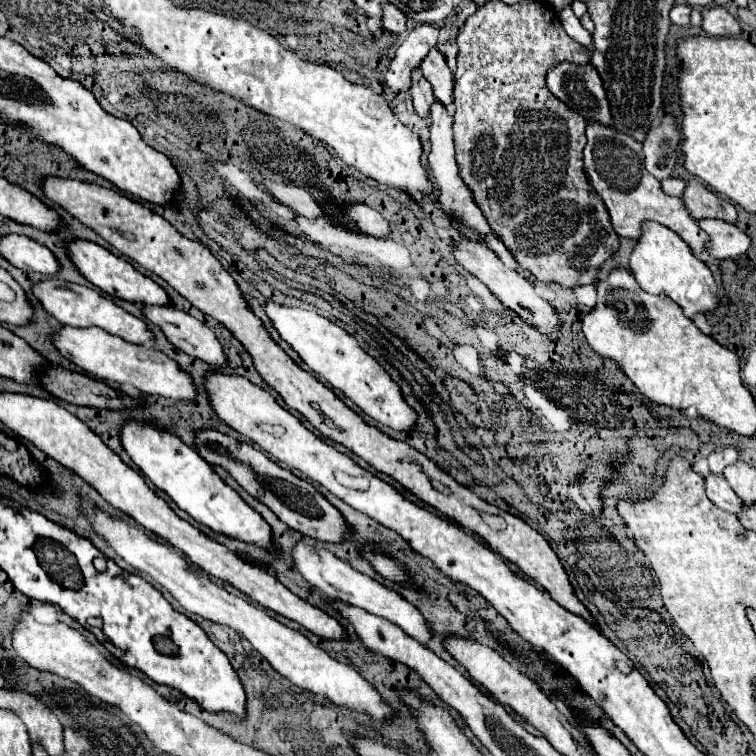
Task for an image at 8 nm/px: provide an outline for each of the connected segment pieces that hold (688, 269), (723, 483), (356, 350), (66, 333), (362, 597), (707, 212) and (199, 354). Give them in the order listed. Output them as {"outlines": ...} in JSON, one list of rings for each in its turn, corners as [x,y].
{"outlines":[[[[642,222],[642,234],[630,254],[630,270],[642,290],[650,294],[668,294],[688,318],[694,312],[712,312],[718,308],[718,288],[710,268],[692,254],[692,248],[670,228],[656,222]]],[[[708,474],[704,478],[704,486],[706,486],[706,494],[708,498],[720,506],[722,510],[730,512],[730,514],[738,514],[740,512],[740,498],[736,498],[734,490],[728,486],[728,480],[722,474]]],[[[266,302],[264,312],[274,322],[274,328],[280,332],[282,340],[286,340],[300,354],[300,358],[308,364],[308,368],[314,374],[322,376],[332,388],[340,390],[346,398],[350,398],[364,414],[396,432],[404,434],[416,432],[418,420],[416,410],[406,402],[406,398],[402,396],[398,384],[390,378],[390,374],[378,364],[376,358],[372,358],[362,350],[362,346],[354,336],[346,334],[346,330],[342,330],[340,326],[310,310]]],[[[64,326],[52,338],[52,342],[62,352],[64,358],[72,360],[78,368],[90,372],[100,380],[110,380],[116,384],[128,382],[144,394],[180,402],[194,402],[198,398],[198,390],[194,386],[192,376],[186,370],[182,370],[176,360],[172,360],[170,356],[156,348],[148,348],[146,344],[130,344],[100,328],[70,328],[70,326]]],[[[298,542],[296,544],[296,550],[294,550],[294,562],[296,562],[300,574],[312,586],[316,586],[320,592],[324,592],[326,596],[340,598],[346,604],[358,606],[358,608],[362,608],[362,610],[366,610],[366,612],[370,612],[374,616],[380,616],[380,618],[384,618],[384,620],[400,626],[410,638],[414,638],[422,646],[426,646],[432,640],[432,626],[430,626],[430,622],[422,616],[422,612],[416,606],[412,606],[396,590],[386,588],[384,584],[376,582],[374,578],[356,572],[350,564],[342,562],[340,558],[336,558],[330,550],[326,550],[326,548],[316,548],[314,550],[314,546],[308,546],[304,542]]],[[[690,180],[684,190],[684,204],[690,210],[690,214],[700,218],[722,218],[726,222],[736,222],[736,208],[732,202],[716,196],[712,190],[708,190],[702,182]]],[[[140,306],[146,314],[146,320],[158,324],[168,340],[186,352],[192,358],[206,362],[208,366],[220,370],[228,366],[222,344],[216,340],[214,332],[186,314],[176,306]]]]}

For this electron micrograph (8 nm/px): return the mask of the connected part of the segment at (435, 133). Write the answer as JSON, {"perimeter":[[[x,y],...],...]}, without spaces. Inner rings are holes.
{"perimeter":[[[434,102],[430,108],[430,116],[432,116],[432,126],[430,126],[430,140],[432,140],[432,152],[428,156],[428,170],[436,182],[436,188],[440,190],[440,204],[446,210],[446,214],[458,216],[460,218],[460,234],[480,240],[478,234],[494,234],[488,226],[488,222],[484,220],[480,208],[476,206],[476,202],[472,200],[472,194],[468,190],[468,186],[462,182],[462,178],[458,176],[458,164],[456,164],[456,156],[454,156],[454,140],[452,140],[452,112],[442,104],[442,102]]]}

